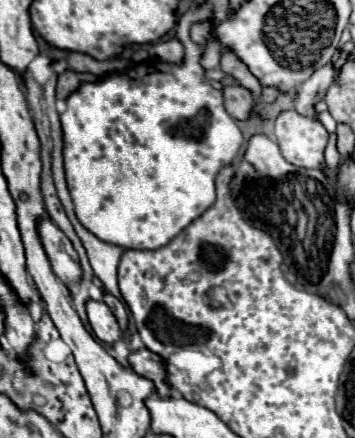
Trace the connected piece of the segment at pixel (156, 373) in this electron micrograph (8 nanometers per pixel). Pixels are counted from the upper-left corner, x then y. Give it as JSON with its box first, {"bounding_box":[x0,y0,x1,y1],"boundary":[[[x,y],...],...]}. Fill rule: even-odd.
{"bounding_box":[127,348,171,398],"boundary":[[[141,348],[141,350],[131,352],[127,360],[129,360],[133,372],[137,372],[139,376],[143,376],[155,384],[155,392],[161,398],[171,396],[171,388],[165,382],[165,362],[161,356],[149,352],[147,348]]]}

